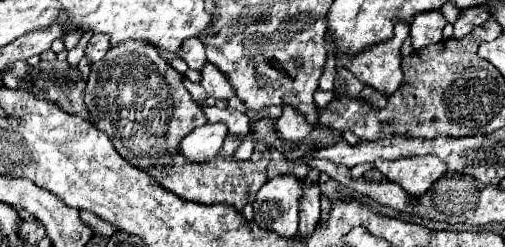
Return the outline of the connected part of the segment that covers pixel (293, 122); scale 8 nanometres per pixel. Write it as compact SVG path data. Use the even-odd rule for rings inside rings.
M281 105L281 117L275 121L275 129L279 133L279 137L287 143L301 143L311 131L313 127L309 127L309 123L305 123L305 117L291 105Z

